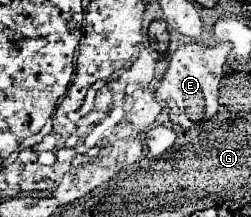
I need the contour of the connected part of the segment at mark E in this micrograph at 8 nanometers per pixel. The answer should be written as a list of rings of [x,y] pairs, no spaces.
[[[193,42],[169,54],[169,68],[165,72],[165,78],[159,82],[159,88],[155,94],[167,104],[169,120],[181,130],[189,132],[191,128],[195,128],[195,124],[211,120],[217,114],[219,84],[223,78],[223,66],[225,66],[229,50],[231,50],[229,44],[205,48]]]

